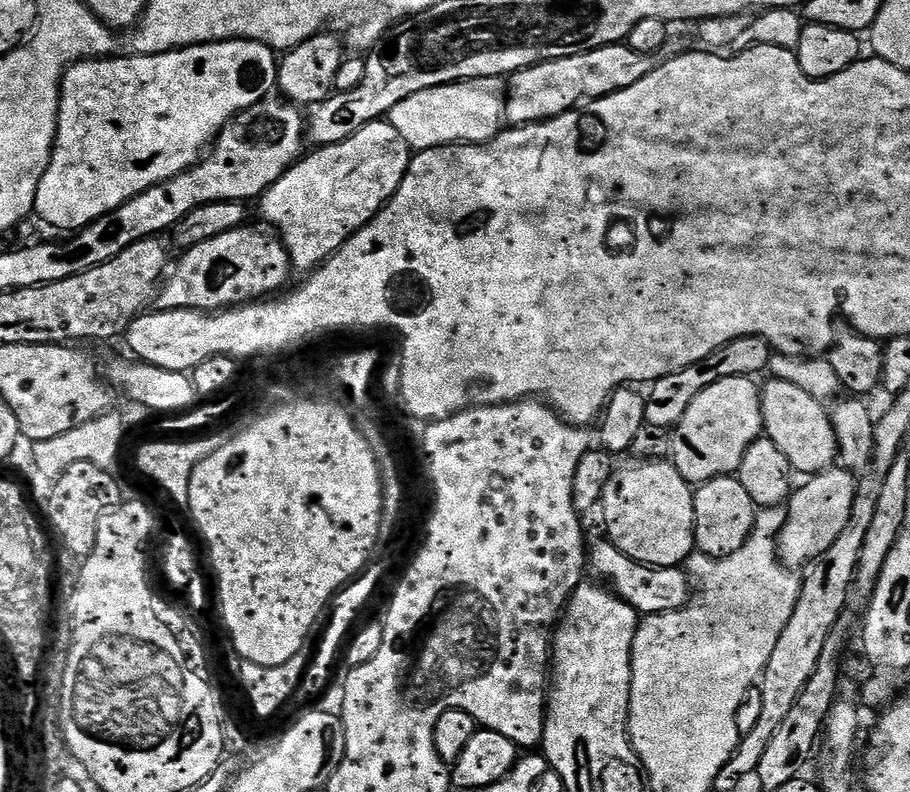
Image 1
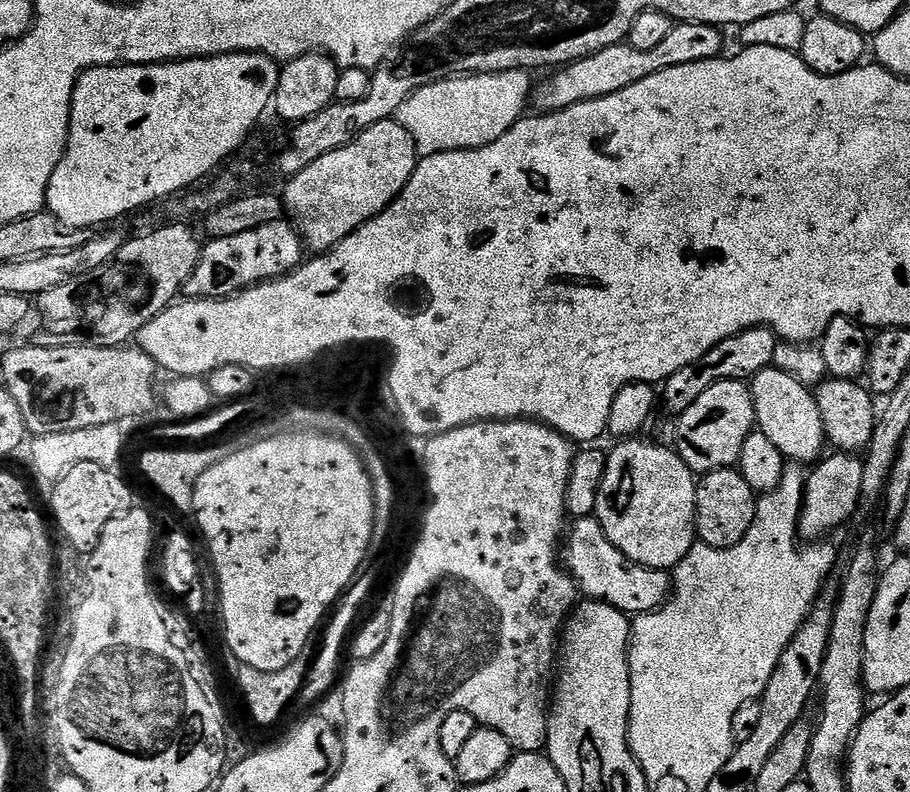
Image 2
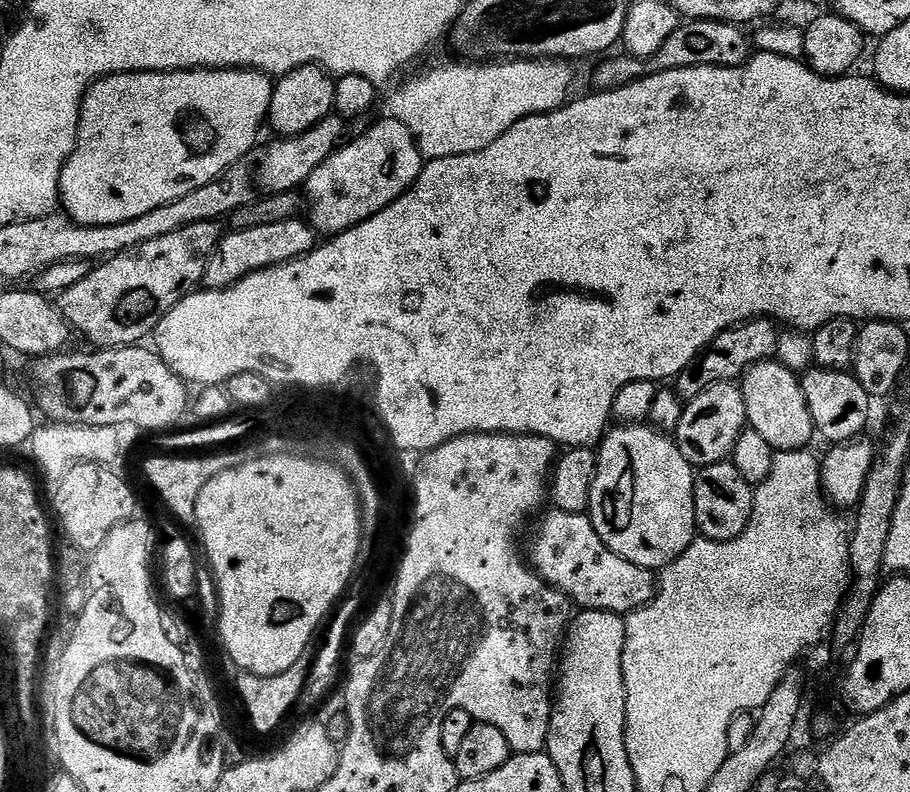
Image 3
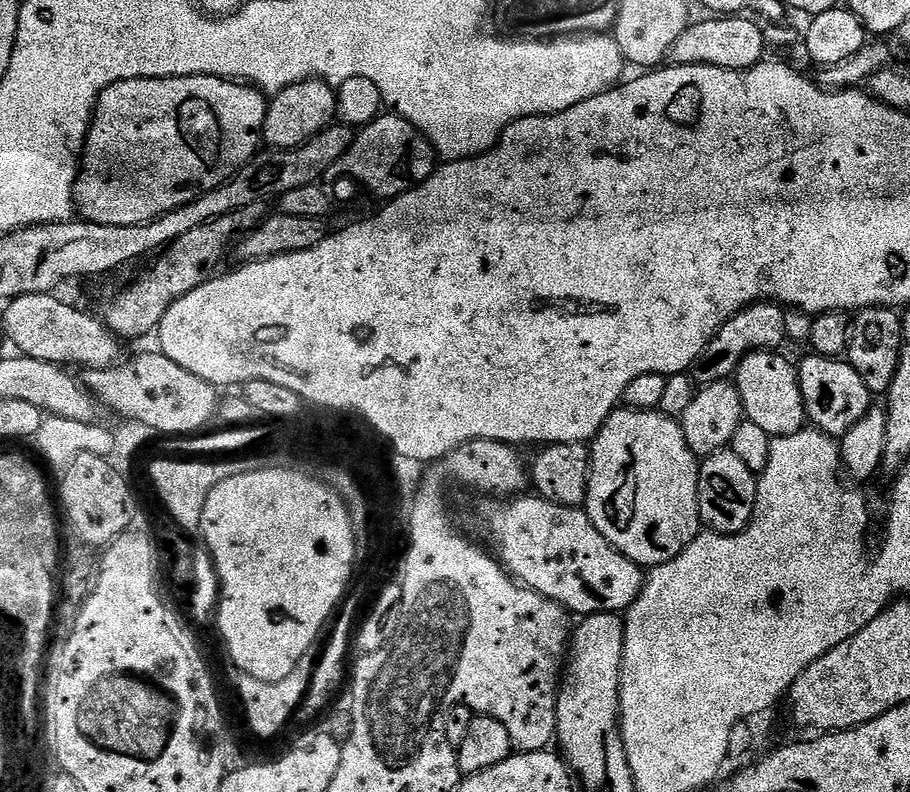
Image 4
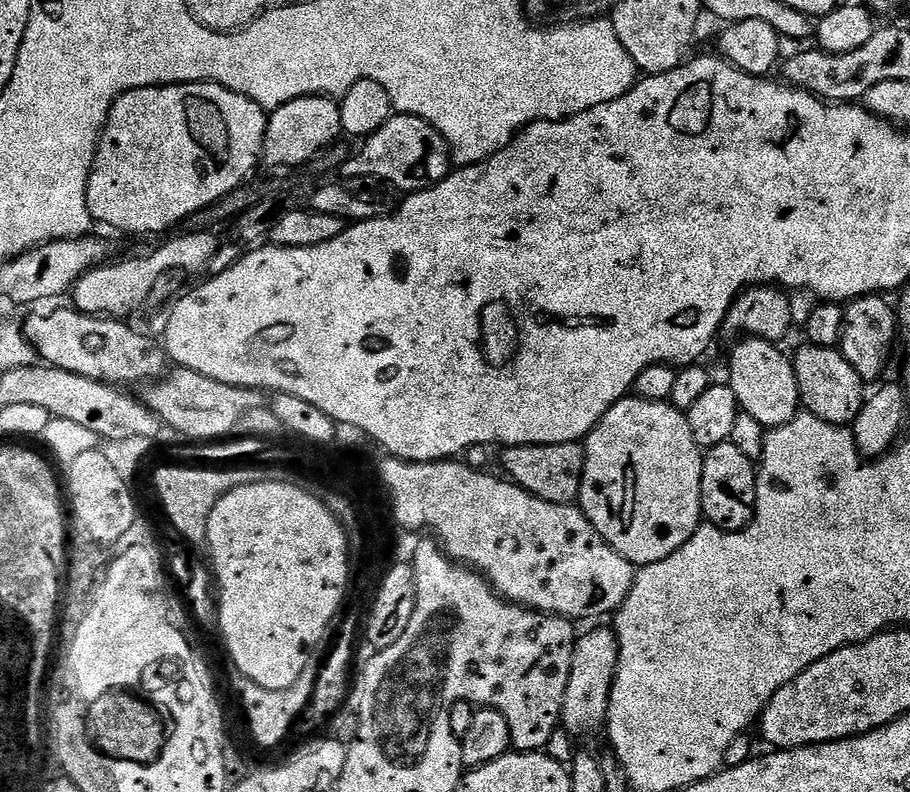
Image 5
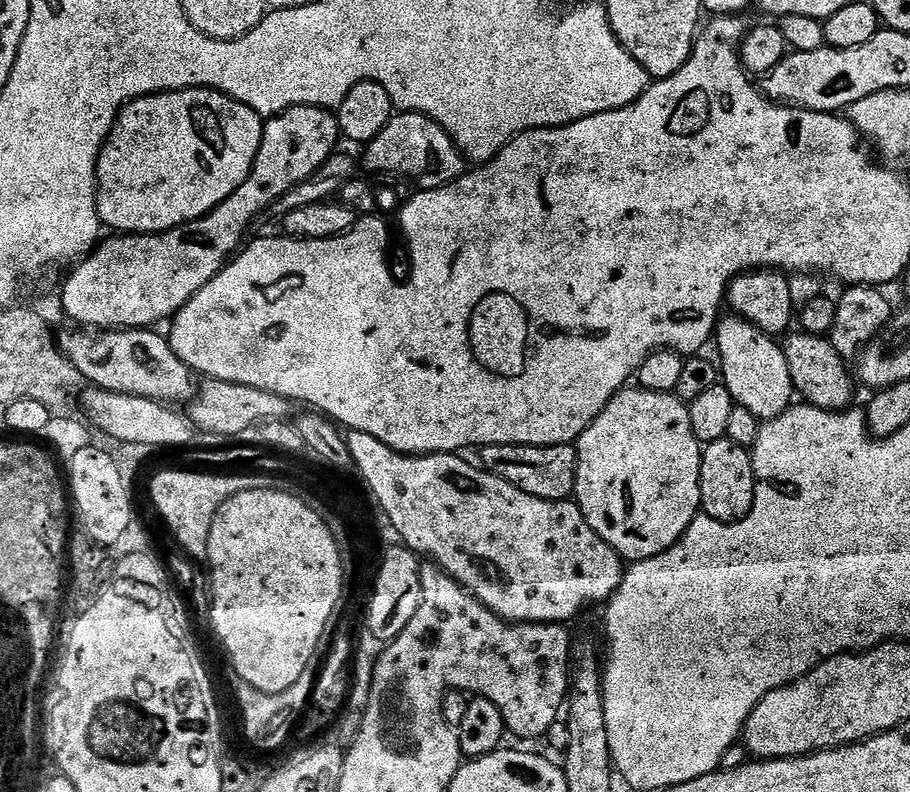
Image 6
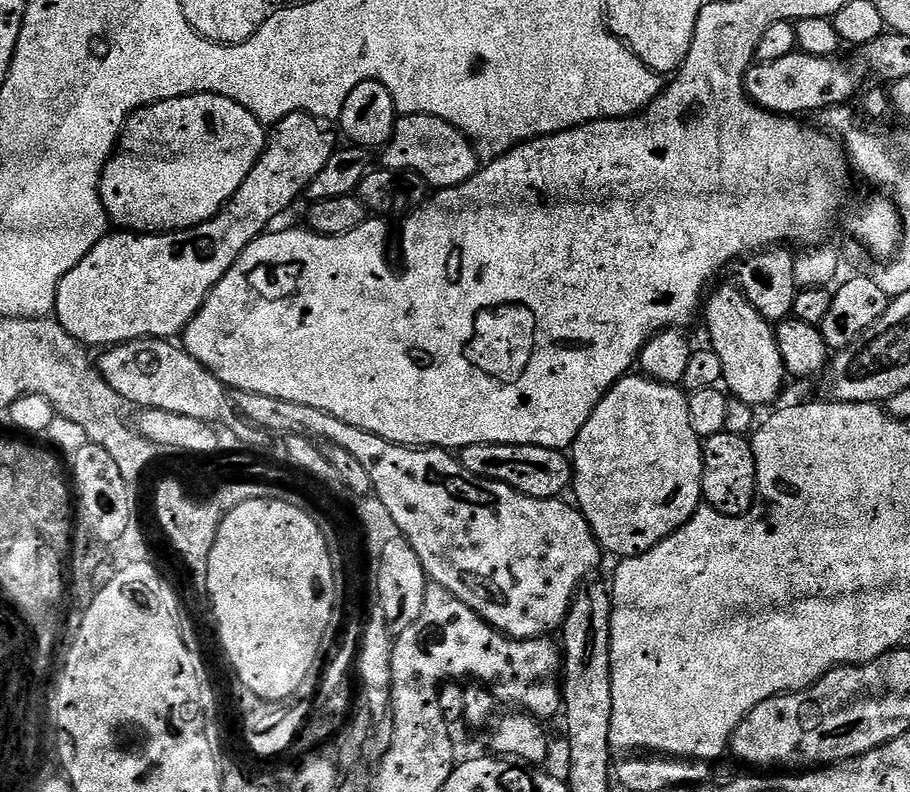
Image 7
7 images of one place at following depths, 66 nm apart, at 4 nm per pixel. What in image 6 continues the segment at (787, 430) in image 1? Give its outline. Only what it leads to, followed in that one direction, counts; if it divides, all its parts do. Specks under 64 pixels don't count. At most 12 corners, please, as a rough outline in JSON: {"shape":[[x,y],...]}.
{"shape":[[728,314],[715,344],[723,387],[762,422],[793,403],[783,347]]}

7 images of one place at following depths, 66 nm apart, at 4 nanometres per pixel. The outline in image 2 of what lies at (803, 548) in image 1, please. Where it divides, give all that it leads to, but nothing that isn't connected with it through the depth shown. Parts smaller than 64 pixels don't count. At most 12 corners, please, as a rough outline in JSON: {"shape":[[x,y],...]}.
{"shape":[[856,454],[825,455],[806,476],[798,532],[808,542],[858,512]]}

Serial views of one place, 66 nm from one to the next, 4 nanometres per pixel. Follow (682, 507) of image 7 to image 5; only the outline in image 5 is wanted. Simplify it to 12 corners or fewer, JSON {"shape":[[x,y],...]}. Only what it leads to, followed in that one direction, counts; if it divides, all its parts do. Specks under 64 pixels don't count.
{"shape":[[619,400],[578,507],[662,562],[702,527],[704,452],[671,402]]}

